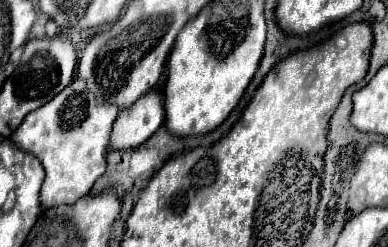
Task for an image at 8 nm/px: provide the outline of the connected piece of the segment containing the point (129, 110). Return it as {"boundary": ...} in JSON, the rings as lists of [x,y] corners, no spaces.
{"boundary":[[[150,89],[134,105],[122,109],[114,121],[110,149],[132,149],[142,145],[164,123],[164,99]]]}

